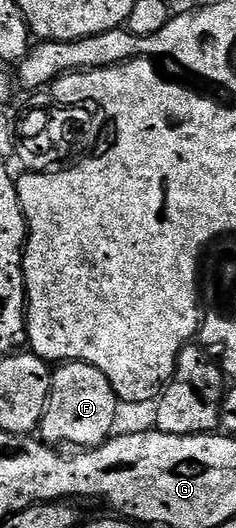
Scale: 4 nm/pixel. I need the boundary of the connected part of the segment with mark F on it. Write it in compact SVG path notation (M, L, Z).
M82 362L60 363L51 374L51 393L41 421L42 439L52 446L72 444L70 447L75 450L93 449L98 444L104 444L116 431L115 415L118 414L119 408L121 409L121 401L116 396L113 386L109 386L109 378L105 378L105 374L101 374L101 370Z

